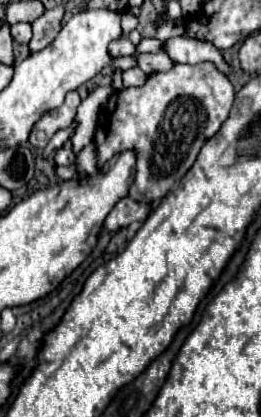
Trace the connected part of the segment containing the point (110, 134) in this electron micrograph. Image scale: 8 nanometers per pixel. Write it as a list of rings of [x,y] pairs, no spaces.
[[[210,62],[174,64],[166,72],[156,72],[154,76],[148,76],[148,80],[138,88],[118,90],[108,98],[106,108],[102,106],[98,116],[98,126],[94,134],[96,168],[102,168],[118,152],[134,150],[136,174],[128,190],[128,196],[136,202],[152,206],[160,202],[186,176],[204,142],[208,142],[220,130],[222,122],[228,118],[232,102],[234,102],[234,88],[230,80],[222,72],[218,72],[218,68],[214,68],[214,64]]]

